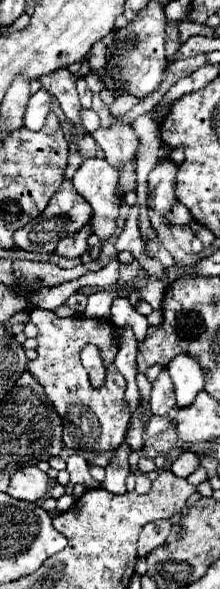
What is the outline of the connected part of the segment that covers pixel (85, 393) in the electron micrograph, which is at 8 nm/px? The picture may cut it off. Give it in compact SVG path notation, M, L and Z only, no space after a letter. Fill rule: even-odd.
M32 308L29 313L29 321L37 325L39 335L37 335L37 353L39 357L35 361L27 363L27 369L39 379L39 383L43 383L47 397L51 399L51 403L55 405L57 413L63 419L63 443L65 447L71 449L79 449L79 451L115 451L123 439L125 439L125 429L129 423L129 407L125 403L125 379L123 375L113 367L113 359L117 355L117 343L113 339L113 325L107 319L87 319L87 317L67 317L61 319L55 315L55 311L41 310ZM87 343L95 343L103 355L103 363L107 367L107 377L105 377L105 385L101 389L91 389L89 387L89 375L85 371L85 367L79 361L79 353Z

